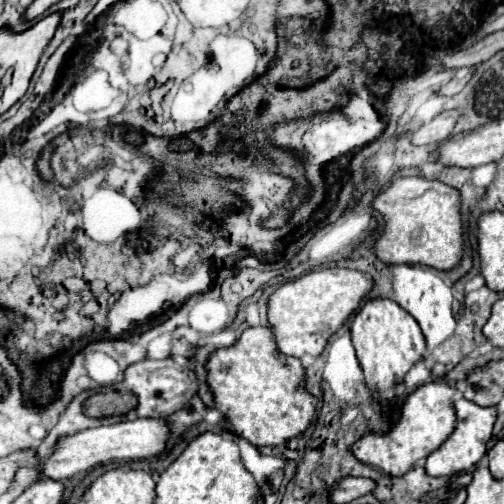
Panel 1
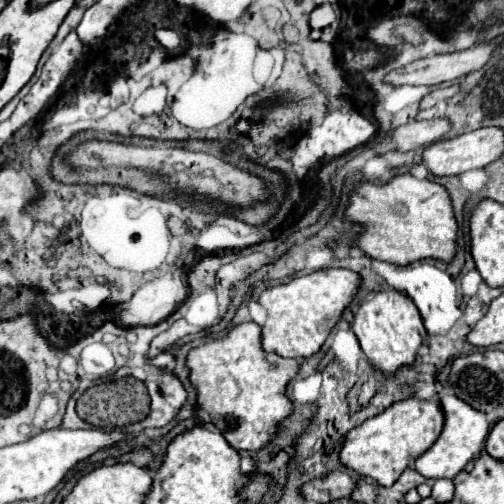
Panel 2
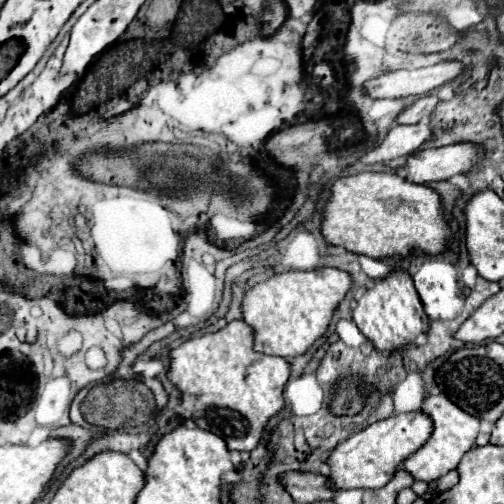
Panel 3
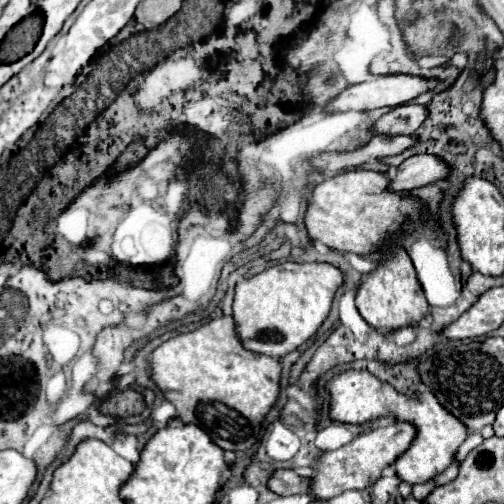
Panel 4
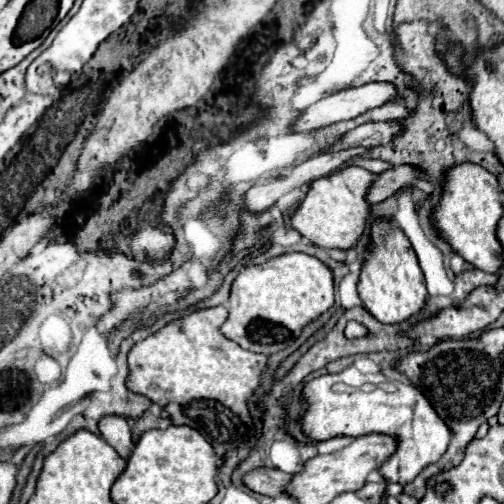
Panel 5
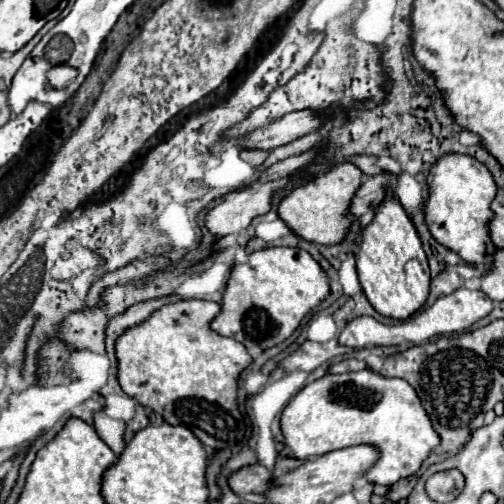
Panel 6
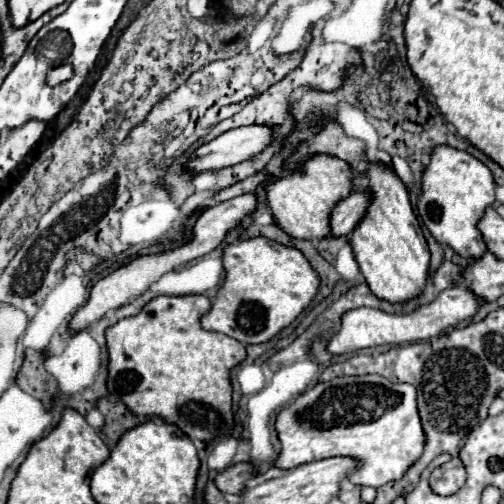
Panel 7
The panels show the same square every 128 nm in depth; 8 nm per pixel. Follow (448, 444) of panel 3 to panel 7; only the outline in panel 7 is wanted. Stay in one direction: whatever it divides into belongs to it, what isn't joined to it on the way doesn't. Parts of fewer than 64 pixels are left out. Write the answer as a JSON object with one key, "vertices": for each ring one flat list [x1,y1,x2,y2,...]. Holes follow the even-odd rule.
{"vertices":[[378,374,318,382,278,414,276,430,282,442,276,466,294,468,330,456,352,456,360,460,360,466,350,474,350,480,374,488,400,480,422,456,426,444,416,408,416,388,404,382,394,384]]}

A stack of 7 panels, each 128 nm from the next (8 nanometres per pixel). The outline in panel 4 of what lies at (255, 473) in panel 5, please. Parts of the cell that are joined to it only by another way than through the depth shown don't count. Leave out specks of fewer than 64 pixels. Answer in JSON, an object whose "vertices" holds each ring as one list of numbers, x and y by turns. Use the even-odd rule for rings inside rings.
{"vertices":[[276,470,268,480,268,488,280,496,308,494,310,482,312,482,310,478,298,476,294,470]]}

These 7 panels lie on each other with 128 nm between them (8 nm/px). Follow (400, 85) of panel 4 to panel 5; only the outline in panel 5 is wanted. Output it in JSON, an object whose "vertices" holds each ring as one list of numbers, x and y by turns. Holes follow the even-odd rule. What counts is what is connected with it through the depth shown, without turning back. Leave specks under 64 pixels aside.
{"vertices":[[370,82,358,88,346,88,340,90,338,94,326,96,316,104,308,106,294,124,294,130,298,132,314,130,336,124,340,120,350,120,394,98,396,98,396,86,390,82]]}

